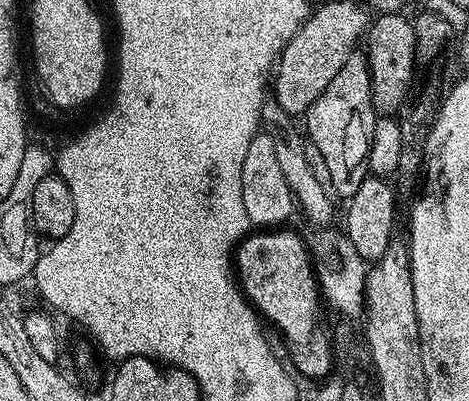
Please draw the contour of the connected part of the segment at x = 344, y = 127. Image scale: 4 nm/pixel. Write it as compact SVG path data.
M355 53L347 57L343 69L335 73L331 85L319 93L303 116L303 131L308 142L313 143L315 149L323 153L323 161L327 161L327 173L333 182L331 191L334 196L342 195L342 200L347 201L355 189L359 189L361 180L366 178L371 137L378 118L371 103L369 60L364 54Z

